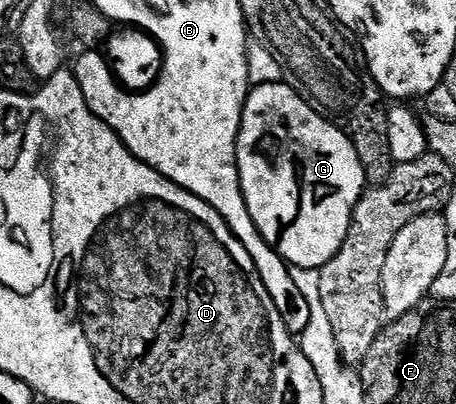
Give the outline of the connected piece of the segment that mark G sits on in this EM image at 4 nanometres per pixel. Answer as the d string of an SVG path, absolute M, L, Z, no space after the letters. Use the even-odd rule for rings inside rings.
M285 84L250 88L237 136L239 179L243 199L247 199L247 211L251 211L251 219L255 219L259 235L263 235L269 246L276 249L286 265L321 270L347 239L353 212L367 188L367 174L351 139L340 124L322 115L300 92L297 94Z

